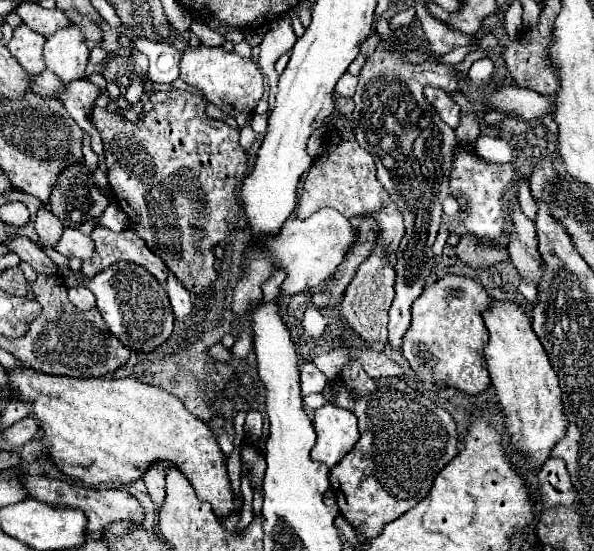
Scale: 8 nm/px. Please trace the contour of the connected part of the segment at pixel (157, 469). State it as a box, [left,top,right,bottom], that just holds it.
[143,463,165,507]

